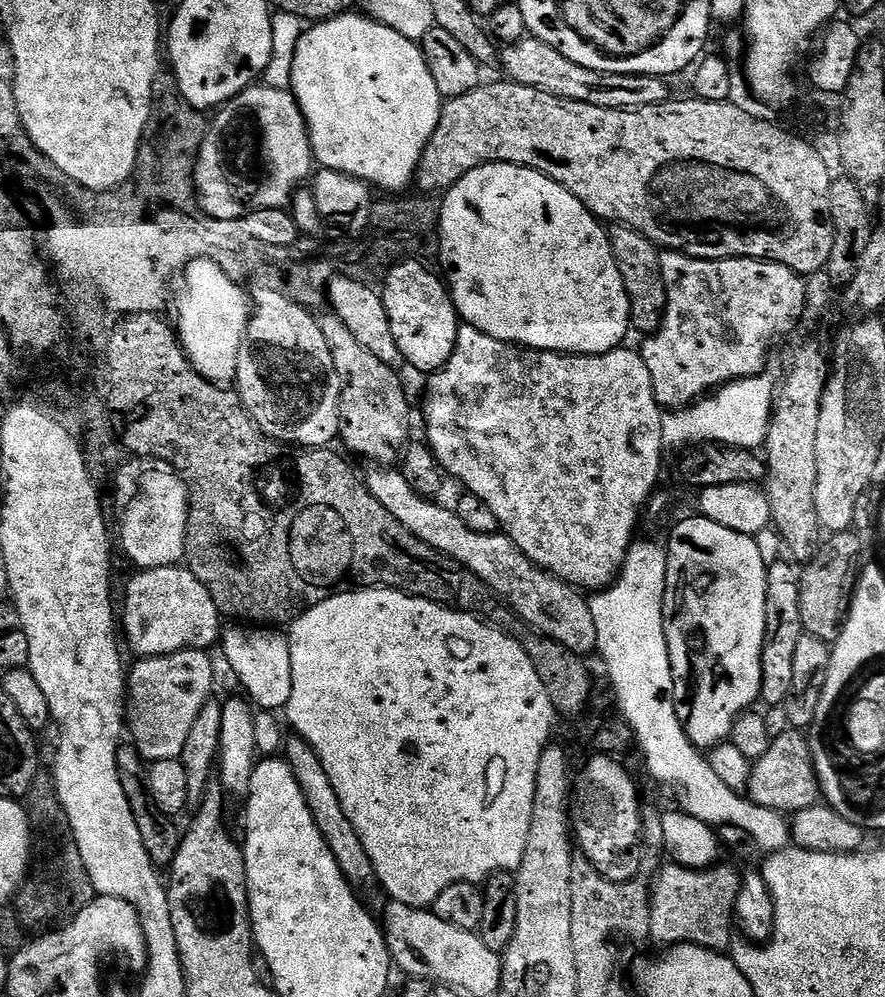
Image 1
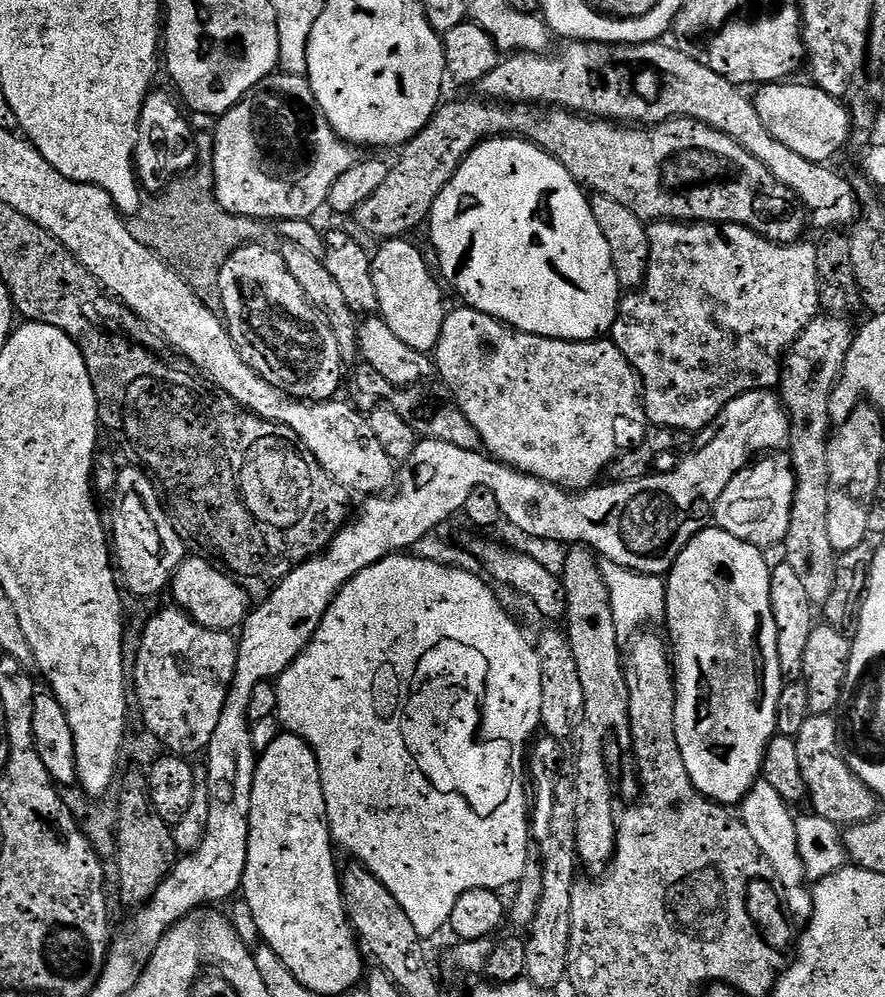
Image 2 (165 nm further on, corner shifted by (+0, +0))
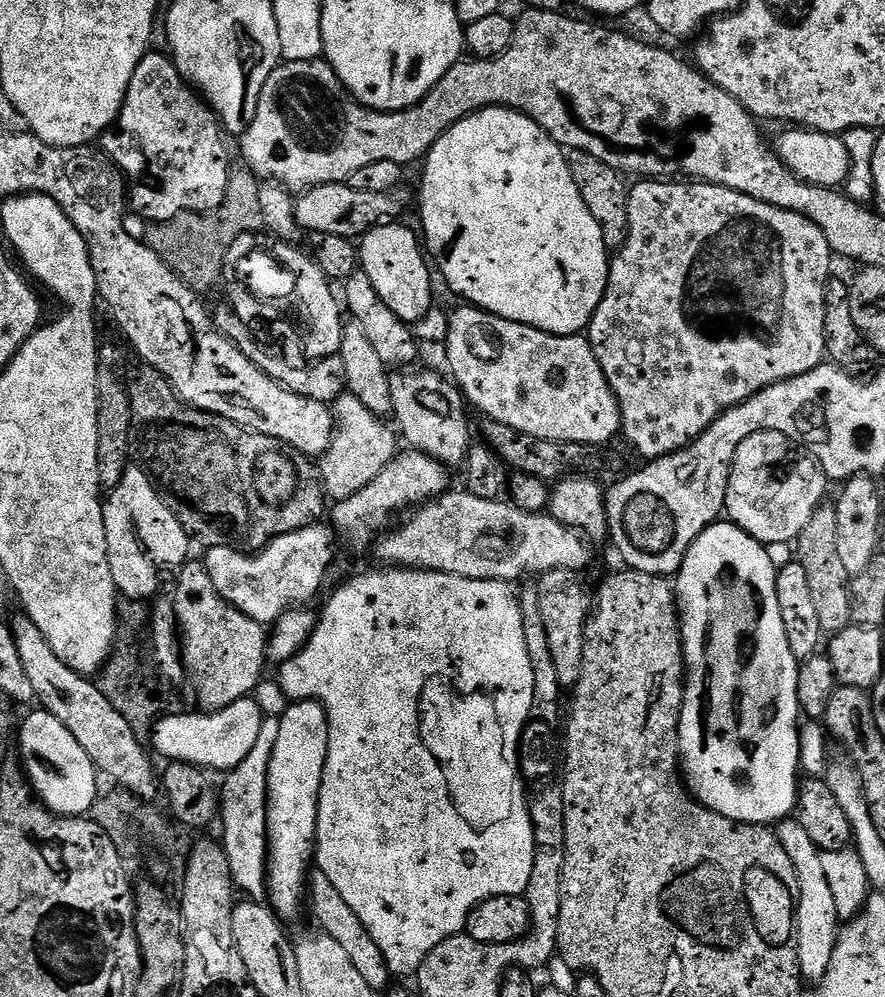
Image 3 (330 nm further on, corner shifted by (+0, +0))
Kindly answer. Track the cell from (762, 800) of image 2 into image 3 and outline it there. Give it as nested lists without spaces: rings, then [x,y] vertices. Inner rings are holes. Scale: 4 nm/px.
[[[789,818],[775,829],[776,836],[782,842],[786,854],[790,854],[790,862],[794,862],[794,870],[798,874],[798,903],[796,906],[796,949],[800,963],[800,975],[805,981],[823,981],[834,958],[836,944],[840,940],[842,921],[838,914],[838,906],[834,906],[834,897],[830,886],[826,883],[826,874],[822,870],[820,849],[810,842],[810,834],[795,819]]]

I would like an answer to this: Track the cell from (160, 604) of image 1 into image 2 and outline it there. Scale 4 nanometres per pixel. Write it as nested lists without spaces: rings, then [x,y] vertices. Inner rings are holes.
[[[189,555],[172,573],[170,593],[175,607],[187,612],[202,626],[219,632],[232,632],[239,629],[248,618],[250,597],[235,579],[213,561],[199,555]]]

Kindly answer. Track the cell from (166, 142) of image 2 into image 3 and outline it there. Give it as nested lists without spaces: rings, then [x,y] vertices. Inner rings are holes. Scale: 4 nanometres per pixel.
[[[149,51],[138,62],[120,117],[102,137],[103,151],[124,170],[133,164],[148,172],[152,160],[156,160],[156,204],[152,200],[136,204],[146,219],[163,222],[187,211],[211,214],[219,210],[228,196],[228,179],[234,163],[233,157],[228,157],[225,129],[171,59],[156,51]]]

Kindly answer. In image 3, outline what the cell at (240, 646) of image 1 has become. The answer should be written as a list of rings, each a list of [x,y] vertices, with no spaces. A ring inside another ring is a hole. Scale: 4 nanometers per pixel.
[[[252,696],[242,698],[220,712],[198,714],[174,712],[153,728],[152,742],[167,761],[193,764],[212,772],[231,772],[247,760],[258,742],[265,718],[259,699]]]

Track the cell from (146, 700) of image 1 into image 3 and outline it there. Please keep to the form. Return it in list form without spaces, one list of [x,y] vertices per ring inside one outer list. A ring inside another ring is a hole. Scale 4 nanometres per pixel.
[[[188,562],[179,569],[180,581],[176,584],[176,604],[174,603],[174,615],[176,627],[182,637],[180,655],[187,675],[193,676],[200,683],[200,704],[205,713],[220,712],[238,702],[239,699],[251,697],[257,691],[261,683],[260,675],[264,672],[264,659],[269,659],[270,636],[265,625],[254,622],[242,610],[238,610],[222,594],[214,588],[214,582],[210,582],[210,574],[204,568],[203,563]]]

